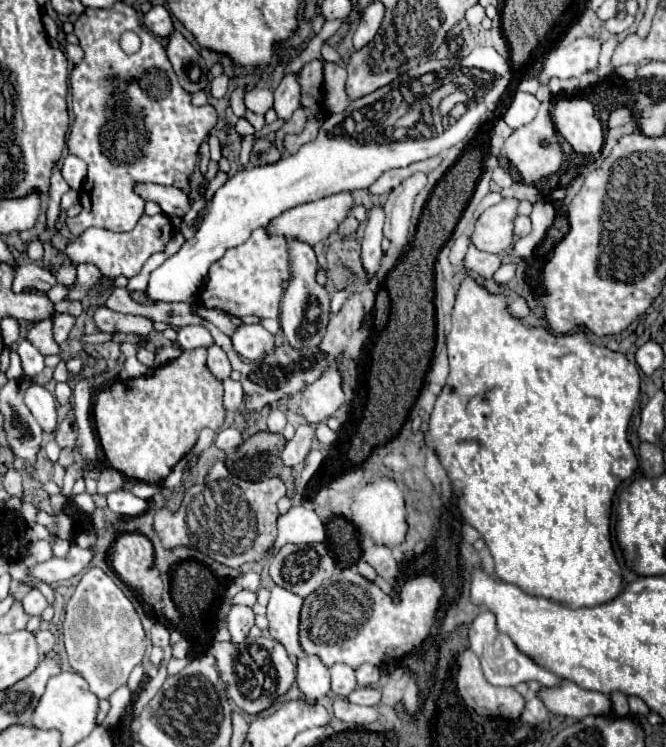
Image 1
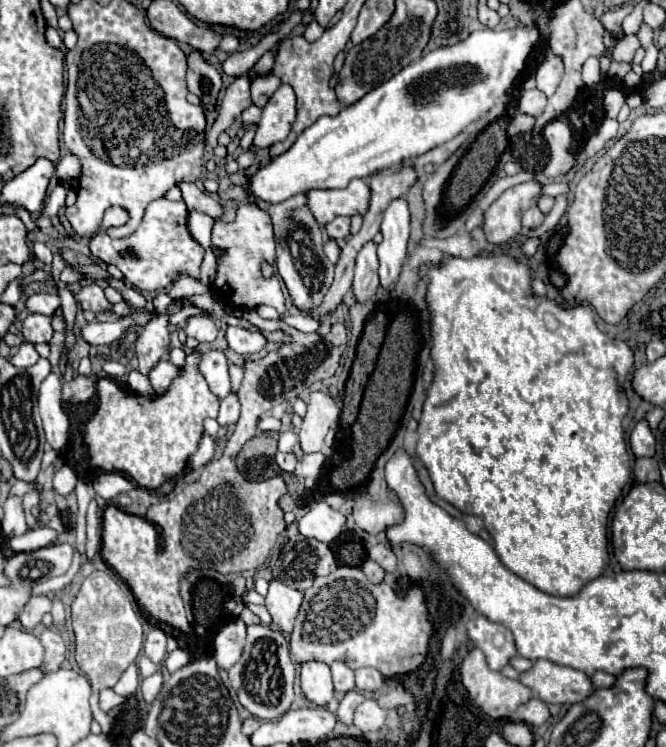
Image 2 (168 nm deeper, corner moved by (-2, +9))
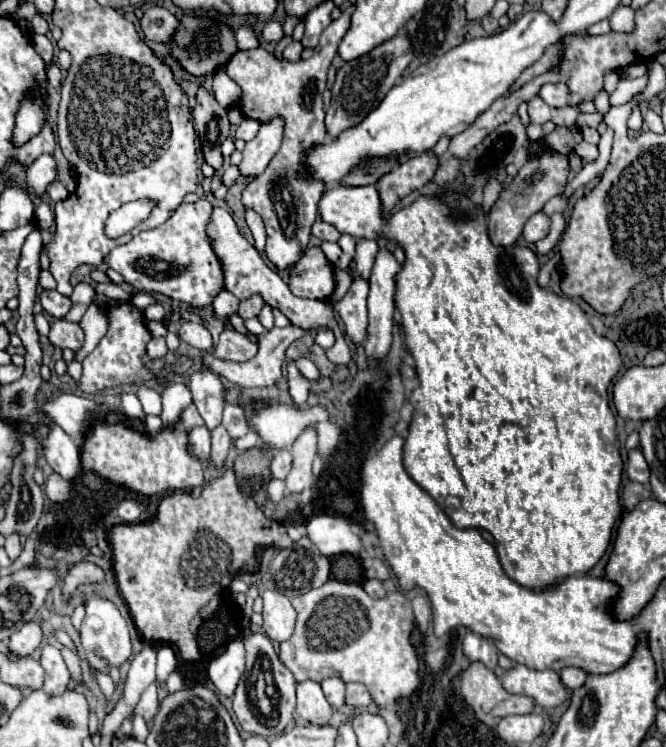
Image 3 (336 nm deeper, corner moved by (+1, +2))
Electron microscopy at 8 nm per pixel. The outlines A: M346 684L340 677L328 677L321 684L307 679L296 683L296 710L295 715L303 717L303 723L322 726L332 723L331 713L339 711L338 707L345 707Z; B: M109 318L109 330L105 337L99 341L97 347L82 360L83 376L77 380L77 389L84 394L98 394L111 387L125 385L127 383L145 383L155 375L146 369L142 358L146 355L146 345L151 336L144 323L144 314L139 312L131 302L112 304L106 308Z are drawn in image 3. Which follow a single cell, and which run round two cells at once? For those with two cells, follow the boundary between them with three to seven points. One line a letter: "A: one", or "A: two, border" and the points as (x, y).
A: two, border (321, 684), (320, 686), (326, 700), (336, 711)
B: one

